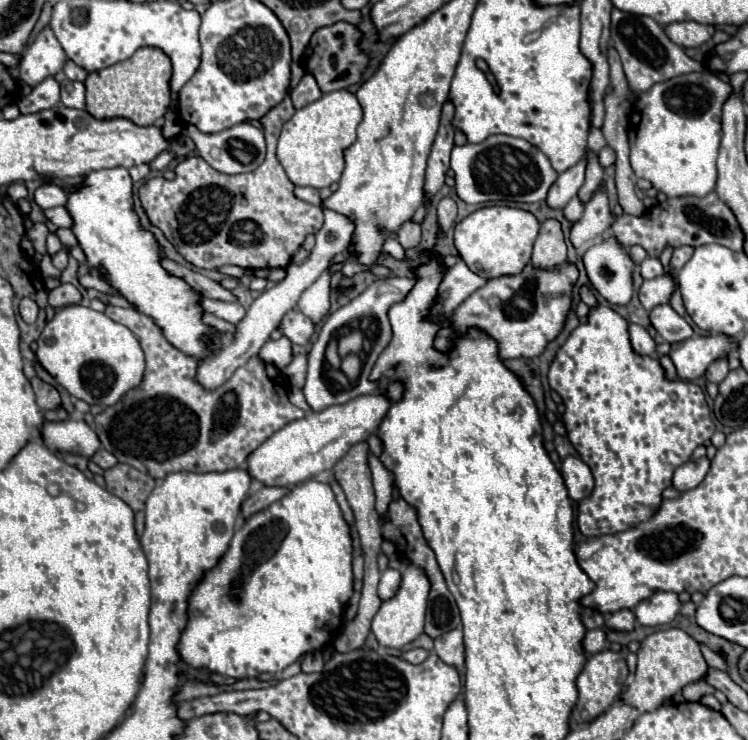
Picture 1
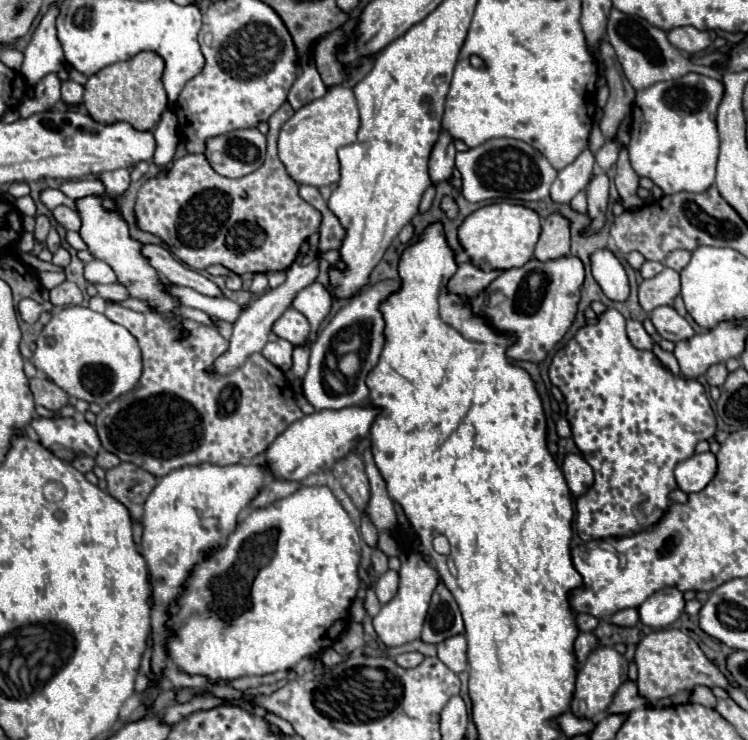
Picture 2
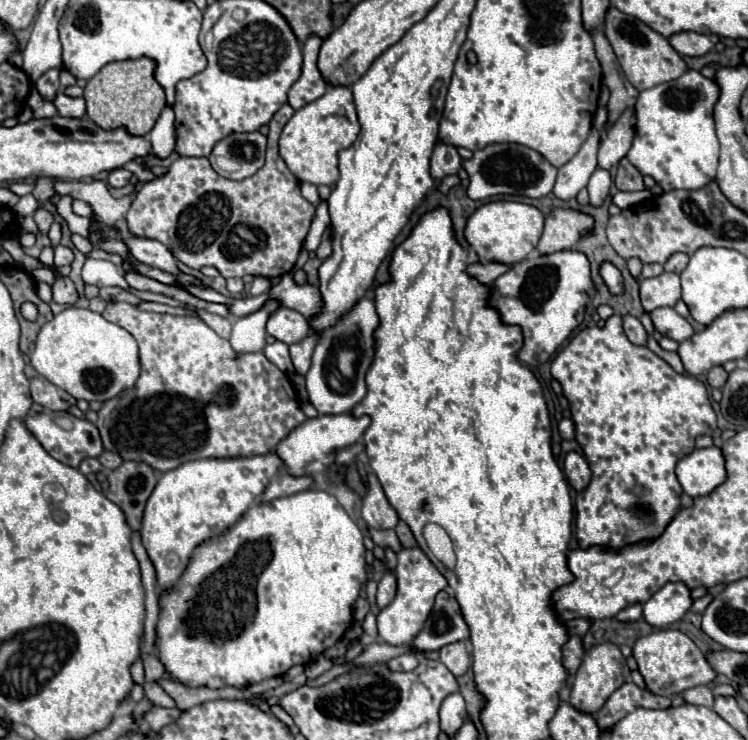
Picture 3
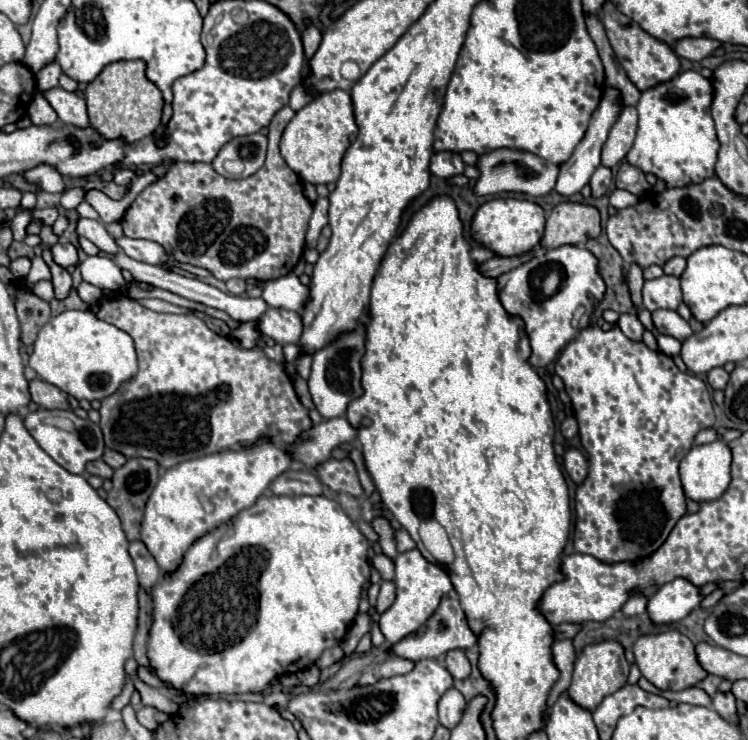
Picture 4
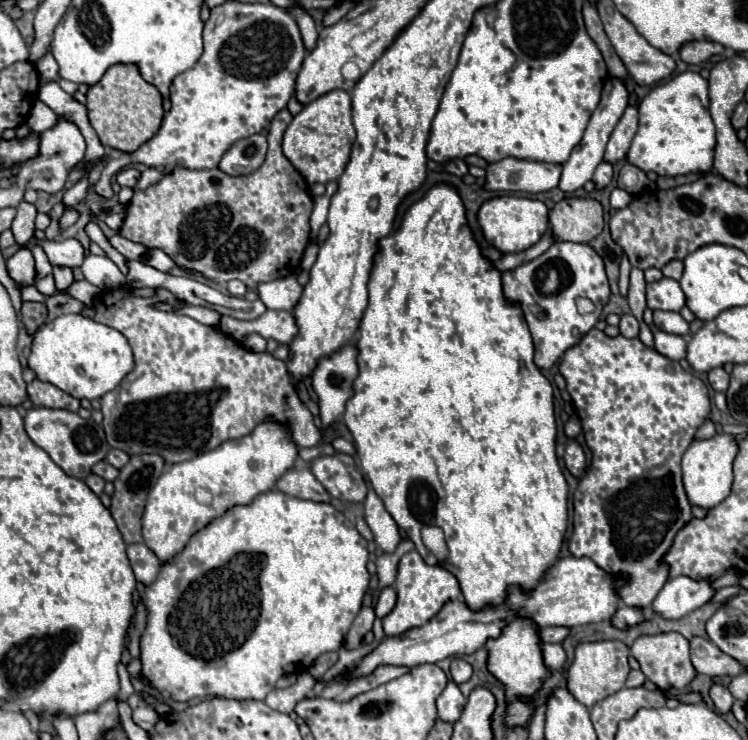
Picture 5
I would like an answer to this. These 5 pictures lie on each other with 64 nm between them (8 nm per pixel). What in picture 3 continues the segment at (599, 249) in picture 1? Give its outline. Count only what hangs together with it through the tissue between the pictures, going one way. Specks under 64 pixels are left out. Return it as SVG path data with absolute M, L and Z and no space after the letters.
M608 262L602 264L600 266L600 274L606 280L610 292L614 292L614 294L620 294L622 292L622 276L620 276L620 272L612 264L608 264Z

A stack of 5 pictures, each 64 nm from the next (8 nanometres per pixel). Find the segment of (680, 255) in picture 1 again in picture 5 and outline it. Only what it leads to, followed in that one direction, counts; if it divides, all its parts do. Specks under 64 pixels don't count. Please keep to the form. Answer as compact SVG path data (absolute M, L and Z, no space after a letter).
M672 260L672 262L668 262L668 264L662 268L662 274L664 274L666 278L680 280L680 276L682 276L682 270L684 270L684 264L682 264L680 260Z

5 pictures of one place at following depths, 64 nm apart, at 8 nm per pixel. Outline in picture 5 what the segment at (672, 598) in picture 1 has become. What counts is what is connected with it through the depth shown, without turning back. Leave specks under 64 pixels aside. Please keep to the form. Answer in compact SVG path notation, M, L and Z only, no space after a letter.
M690 576L670 578L652 602L652 610L662 618L682 618L714 598L712 580L692 580Z

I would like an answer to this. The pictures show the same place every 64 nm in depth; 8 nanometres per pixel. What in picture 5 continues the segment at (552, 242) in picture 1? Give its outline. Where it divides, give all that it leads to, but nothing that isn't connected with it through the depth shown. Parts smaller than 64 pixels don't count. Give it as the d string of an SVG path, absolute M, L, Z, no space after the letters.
M568 196L550 212L550 224L558 240L590 242L602 232L602 204L594 198Z

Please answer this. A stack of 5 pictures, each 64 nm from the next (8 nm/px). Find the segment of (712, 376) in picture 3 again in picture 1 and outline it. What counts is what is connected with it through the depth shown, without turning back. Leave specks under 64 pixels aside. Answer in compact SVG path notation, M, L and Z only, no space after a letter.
M716 360L708 366L704 378L708 382L714 382L714 384L720 384L720 380L724 380L724 376L728 374L728 360Z

